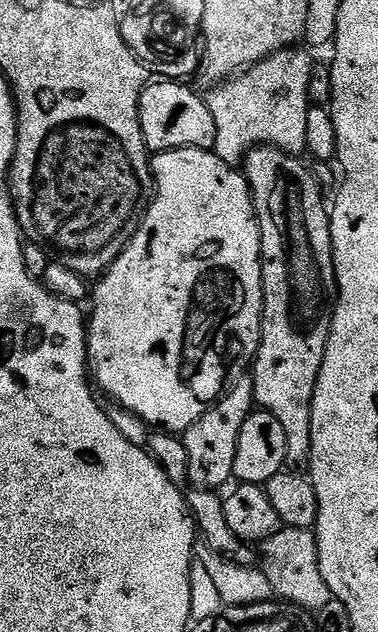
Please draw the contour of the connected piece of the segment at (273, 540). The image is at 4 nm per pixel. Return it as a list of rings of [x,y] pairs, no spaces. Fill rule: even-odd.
[[[281,527],[274,536],[262,542],[264,562],[262,568],[266,579],[270,579],[273,594],[281,602],[297,605],[315,615],[326,603],[333,601],[326,579],[322,579],[322,567],[318,563],[318,543],[312,529],[289,529]]]

